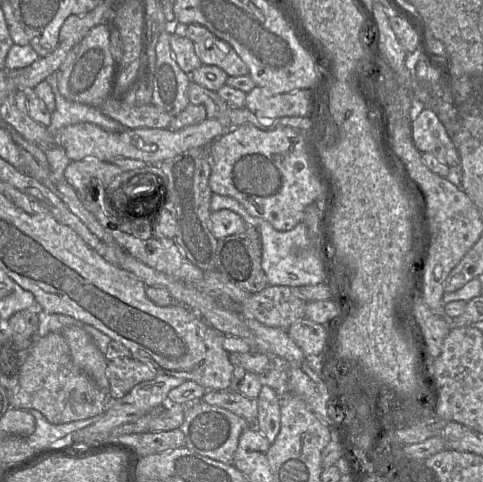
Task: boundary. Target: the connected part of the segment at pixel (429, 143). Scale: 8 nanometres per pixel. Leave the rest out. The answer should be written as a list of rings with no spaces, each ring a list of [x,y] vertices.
[[[424,108],[412,120],[412,138],[421,153],[432,153],[450,168],[460,168],[458,151],[438,116]]]

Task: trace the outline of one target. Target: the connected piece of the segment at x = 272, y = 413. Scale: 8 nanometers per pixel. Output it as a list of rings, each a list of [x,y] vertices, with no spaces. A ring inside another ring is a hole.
[[[263,385],[257,397],[258,415],[254,424],[272,444],[280,430],[280,397],[277,392],[269,386]]]

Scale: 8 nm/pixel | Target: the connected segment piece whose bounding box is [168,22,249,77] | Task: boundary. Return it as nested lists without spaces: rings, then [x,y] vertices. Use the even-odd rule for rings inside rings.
[[[168,22],[168,32],[170,35],[190,39],[202,64],[217,66],[230,77],[249,75],[247,65],[231,45],[217,38],[206,27],[200,24]]]

